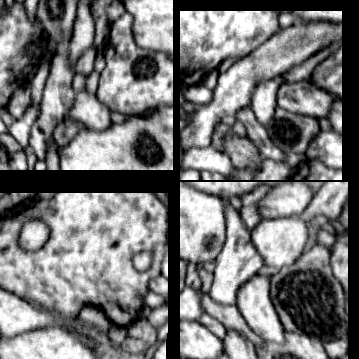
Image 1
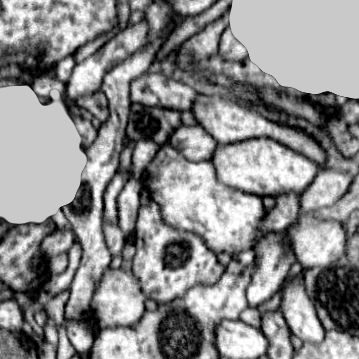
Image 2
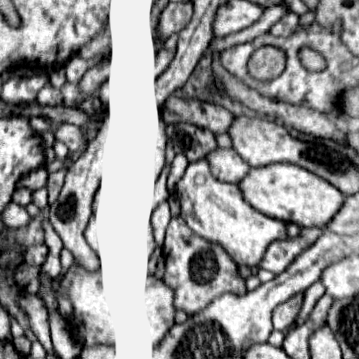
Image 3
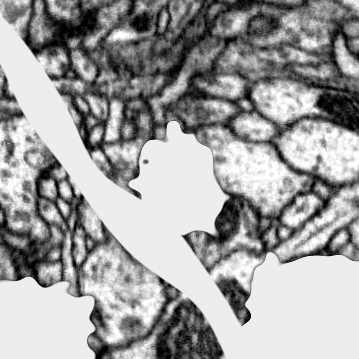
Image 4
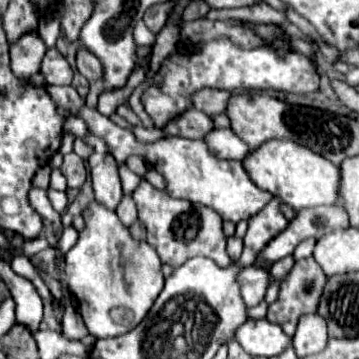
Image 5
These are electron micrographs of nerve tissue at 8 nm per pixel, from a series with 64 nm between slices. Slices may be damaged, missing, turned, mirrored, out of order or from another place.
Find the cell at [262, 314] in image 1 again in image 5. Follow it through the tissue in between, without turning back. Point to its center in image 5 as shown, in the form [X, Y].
[310, 339]

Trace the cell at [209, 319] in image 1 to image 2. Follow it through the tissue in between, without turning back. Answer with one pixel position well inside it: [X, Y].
[252, 317]

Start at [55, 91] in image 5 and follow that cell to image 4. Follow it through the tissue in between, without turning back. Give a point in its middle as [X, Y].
[99, 108]

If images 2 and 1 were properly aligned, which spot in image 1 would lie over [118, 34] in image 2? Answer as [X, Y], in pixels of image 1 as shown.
[266, 42]

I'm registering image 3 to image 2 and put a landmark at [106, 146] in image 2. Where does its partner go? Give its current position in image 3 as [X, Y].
[96, 157]

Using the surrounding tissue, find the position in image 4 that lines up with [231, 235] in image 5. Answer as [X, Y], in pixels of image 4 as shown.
[268, 222]

